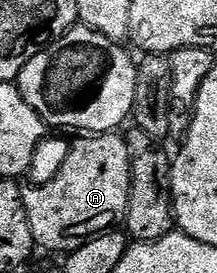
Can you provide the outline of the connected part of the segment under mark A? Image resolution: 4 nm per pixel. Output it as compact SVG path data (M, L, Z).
M121 133L82 136L78 143L66 154L58 175L47 186L27 189L24 194L28 224L32 228L35 247L46 250L69 252L77 249L84 240L91 239L103 231L117 227L126 217L130 199L130 153L125 137Z

